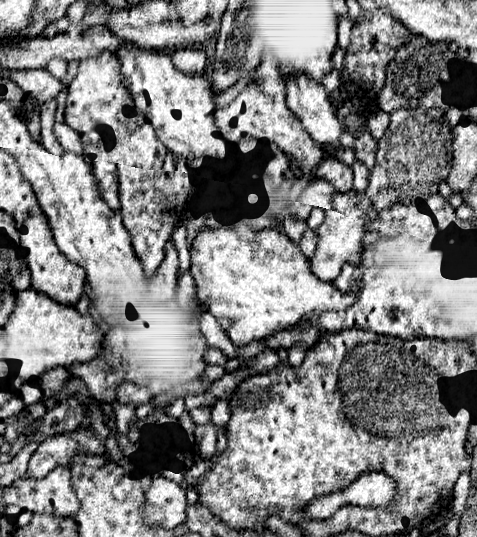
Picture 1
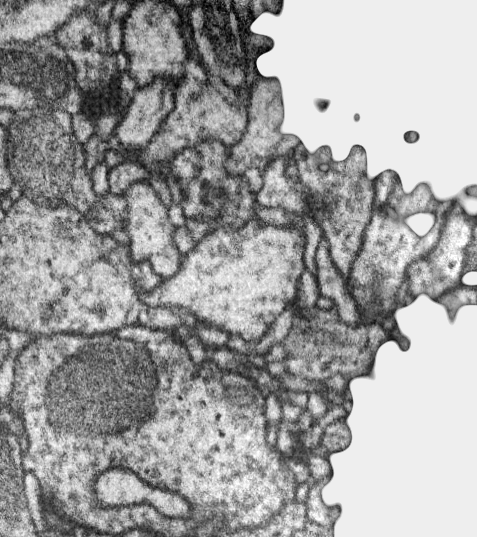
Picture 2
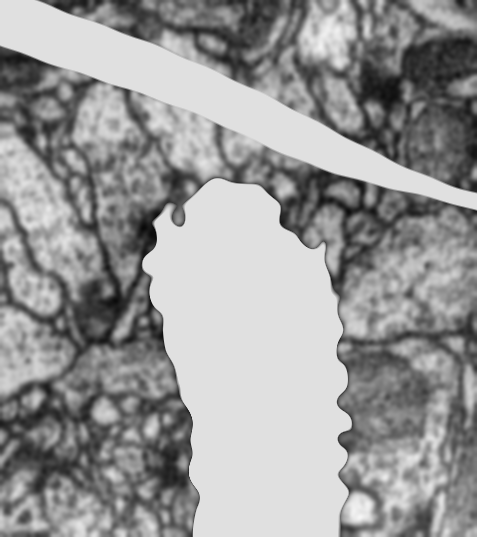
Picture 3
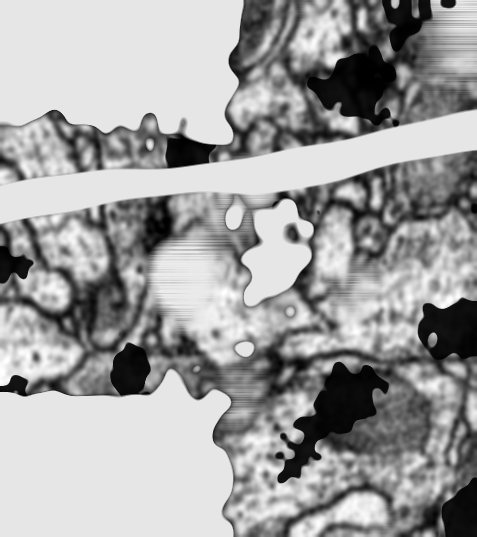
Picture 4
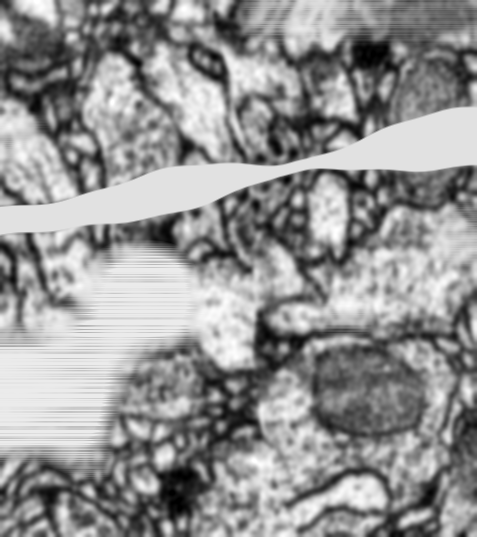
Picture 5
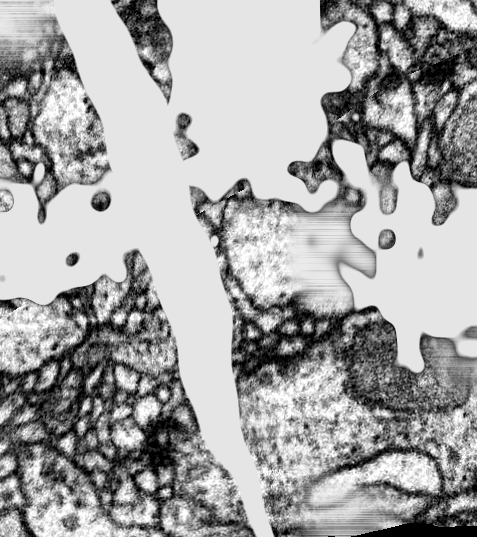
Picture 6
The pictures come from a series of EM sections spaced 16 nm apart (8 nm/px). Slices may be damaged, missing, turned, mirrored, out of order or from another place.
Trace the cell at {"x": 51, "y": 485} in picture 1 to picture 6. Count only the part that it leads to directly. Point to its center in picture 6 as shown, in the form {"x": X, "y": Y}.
{"x": 8, "y": 493}

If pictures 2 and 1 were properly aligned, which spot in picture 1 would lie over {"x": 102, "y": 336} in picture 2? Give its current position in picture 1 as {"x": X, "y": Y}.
{"x": 390, "y": 339}

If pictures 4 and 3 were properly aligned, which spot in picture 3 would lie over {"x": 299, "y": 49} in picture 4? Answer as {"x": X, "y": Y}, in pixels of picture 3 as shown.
{"x": 306, "y": 46}

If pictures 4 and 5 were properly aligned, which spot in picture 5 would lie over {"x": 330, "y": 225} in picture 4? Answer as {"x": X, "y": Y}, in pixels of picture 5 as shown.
{"x": 324, "y": 188}

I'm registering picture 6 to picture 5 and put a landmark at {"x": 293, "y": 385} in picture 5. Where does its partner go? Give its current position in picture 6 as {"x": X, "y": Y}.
{"x": 327, "y": 362}

